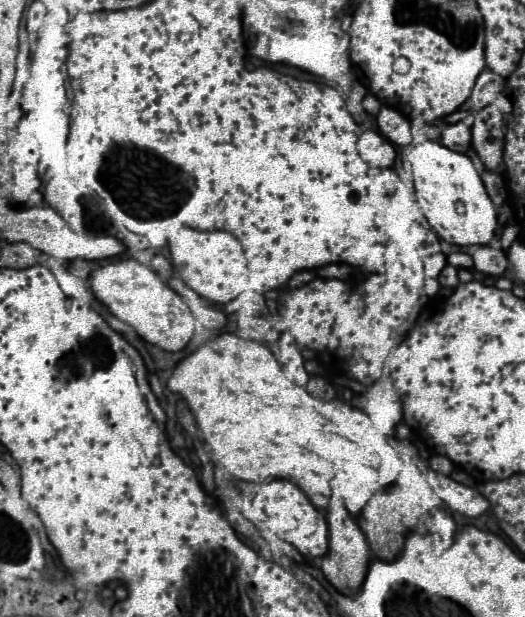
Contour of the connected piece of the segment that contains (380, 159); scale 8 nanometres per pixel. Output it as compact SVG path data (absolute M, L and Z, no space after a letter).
M368 130L358 138L358 152L366 164L378 168L390 168L396 160L394 144L374 130Z

